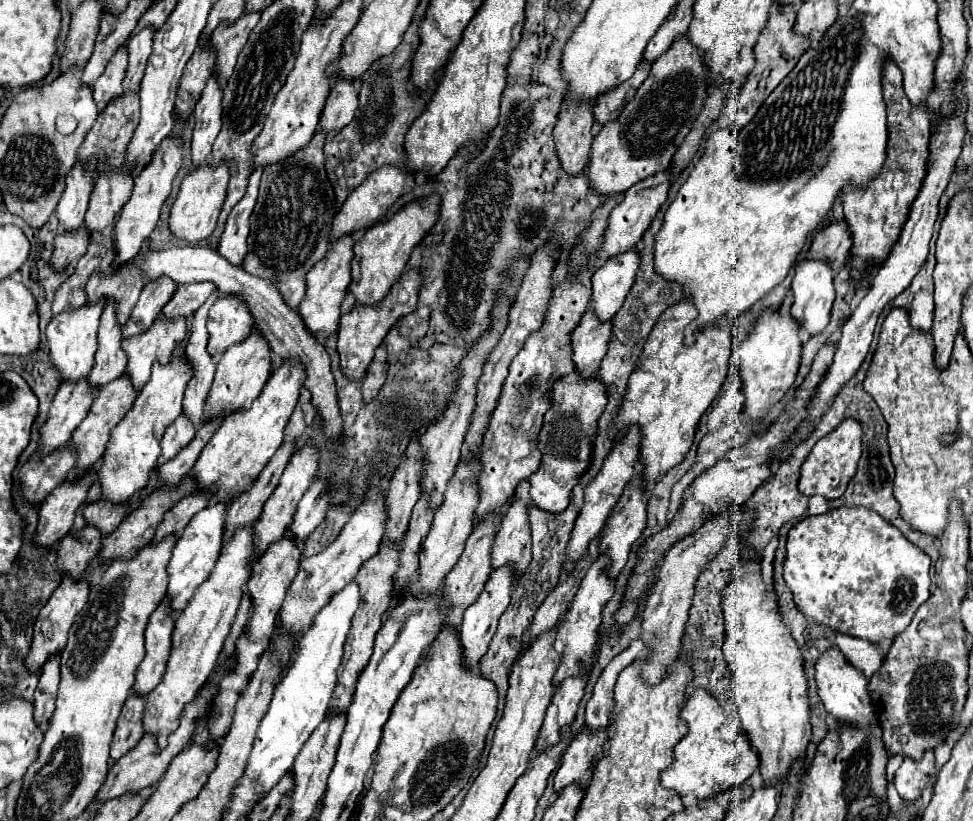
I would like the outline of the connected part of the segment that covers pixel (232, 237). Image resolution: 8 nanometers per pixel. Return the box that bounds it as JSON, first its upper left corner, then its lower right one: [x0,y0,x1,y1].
[218,132,338,306]

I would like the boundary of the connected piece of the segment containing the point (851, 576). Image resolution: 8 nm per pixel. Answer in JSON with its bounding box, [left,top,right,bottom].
[784,506,932,644]

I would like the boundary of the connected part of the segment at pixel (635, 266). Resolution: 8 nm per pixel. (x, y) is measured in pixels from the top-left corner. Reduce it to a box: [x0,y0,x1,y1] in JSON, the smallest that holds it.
[590,248,640,320]

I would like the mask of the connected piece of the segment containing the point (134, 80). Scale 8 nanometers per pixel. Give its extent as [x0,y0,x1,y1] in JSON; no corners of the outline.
[124,26,156,92]

